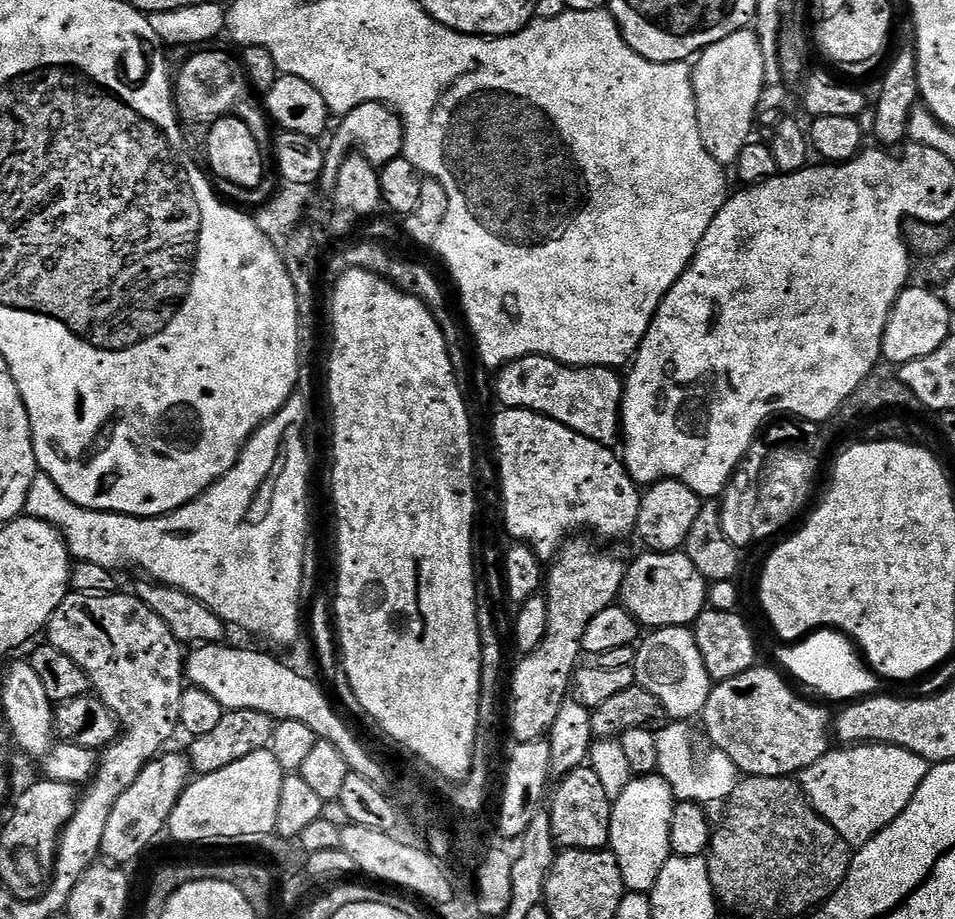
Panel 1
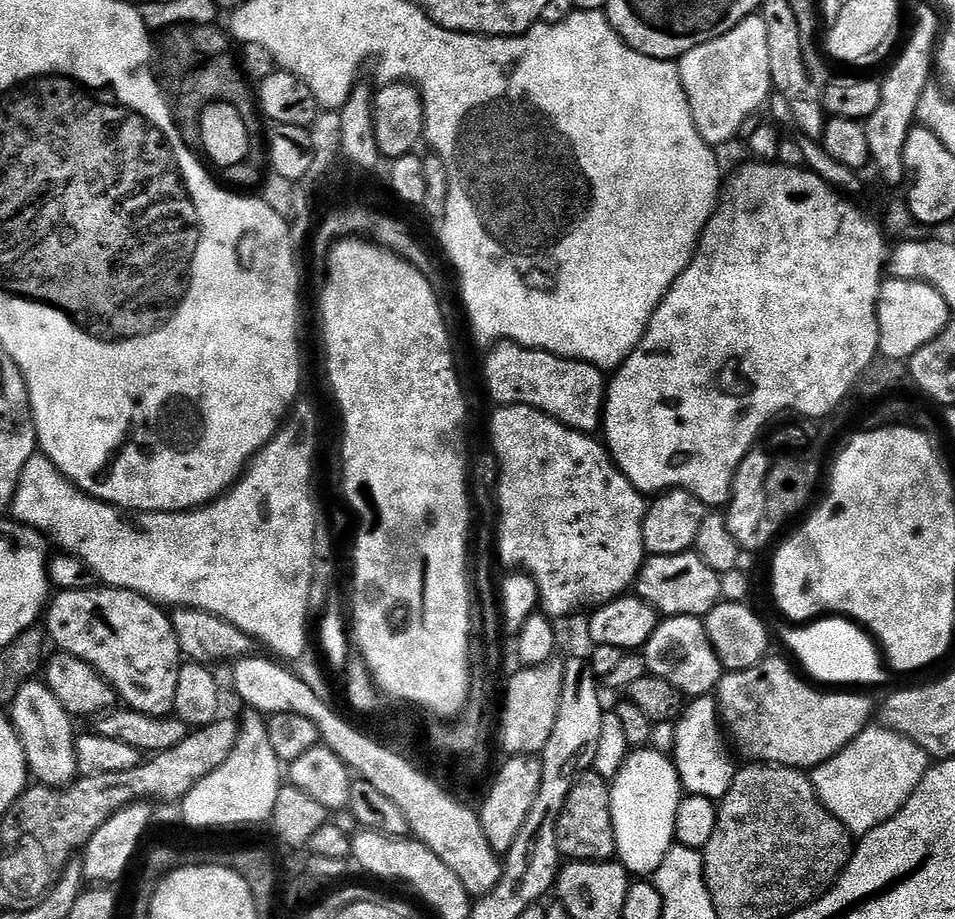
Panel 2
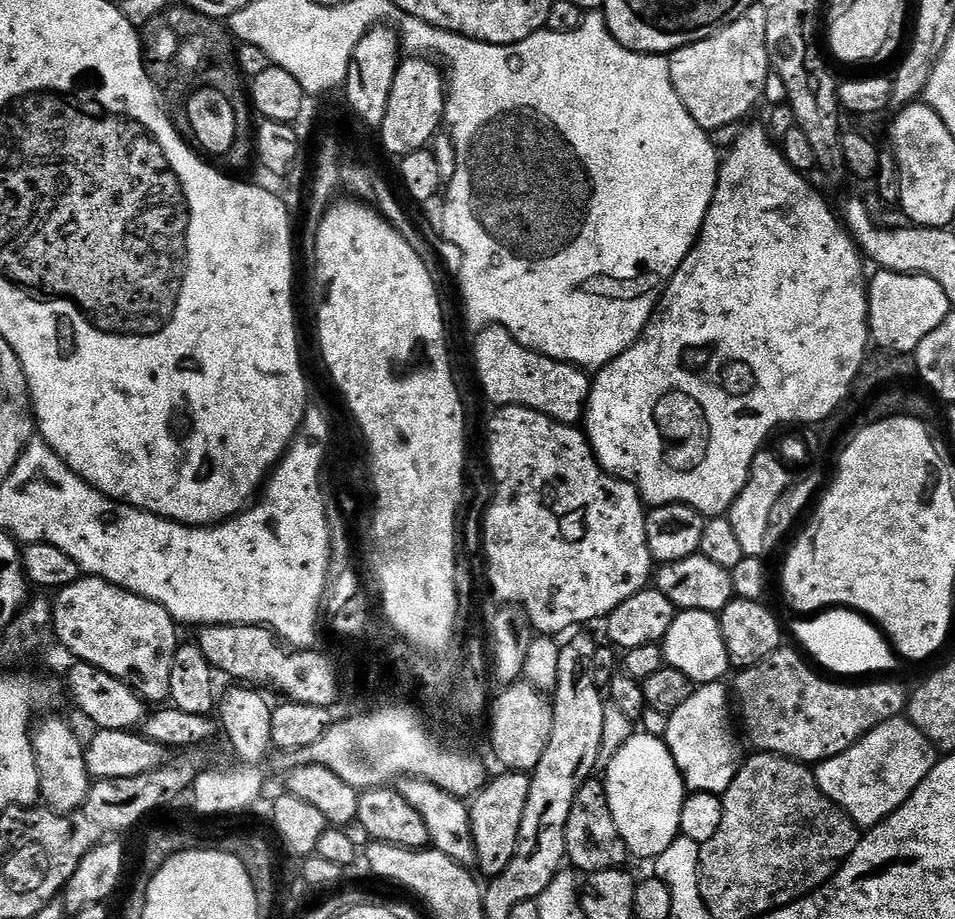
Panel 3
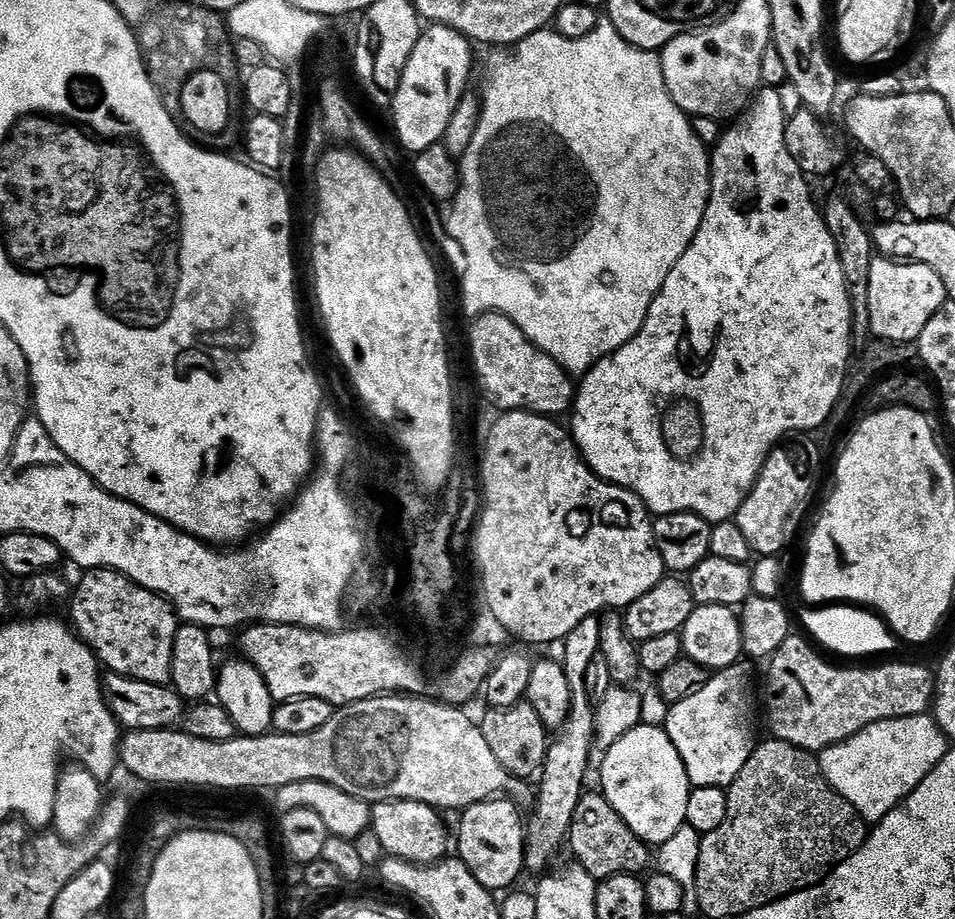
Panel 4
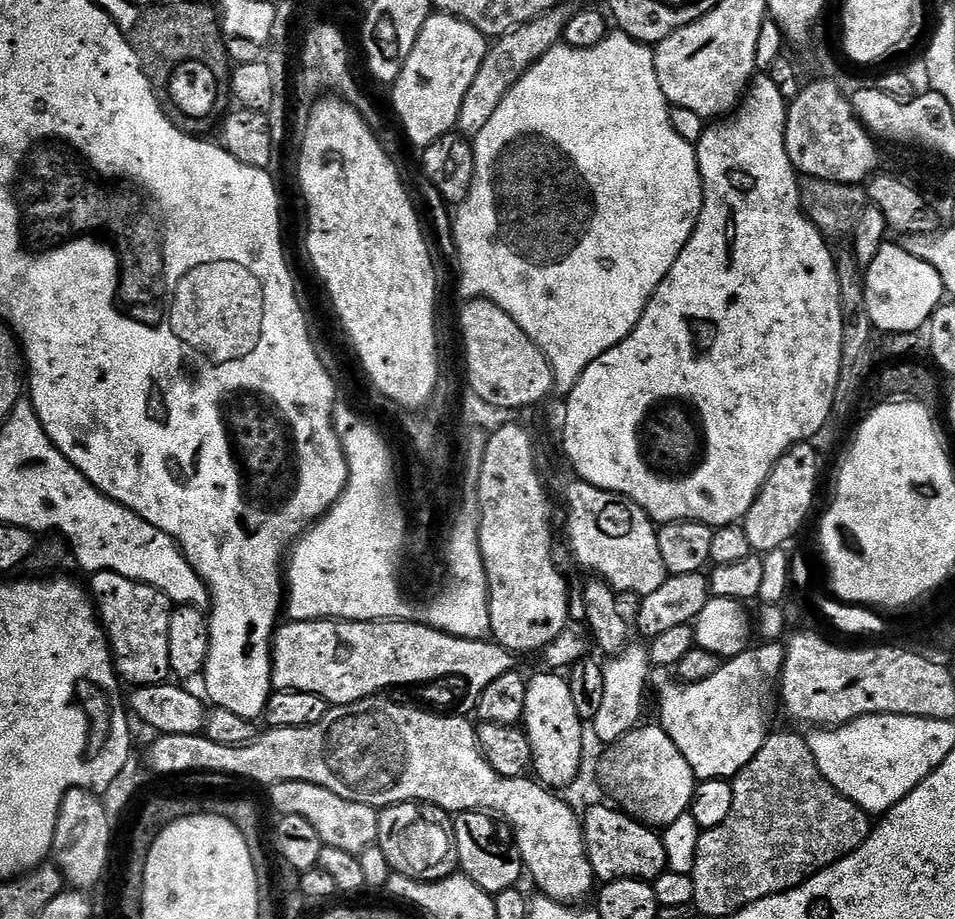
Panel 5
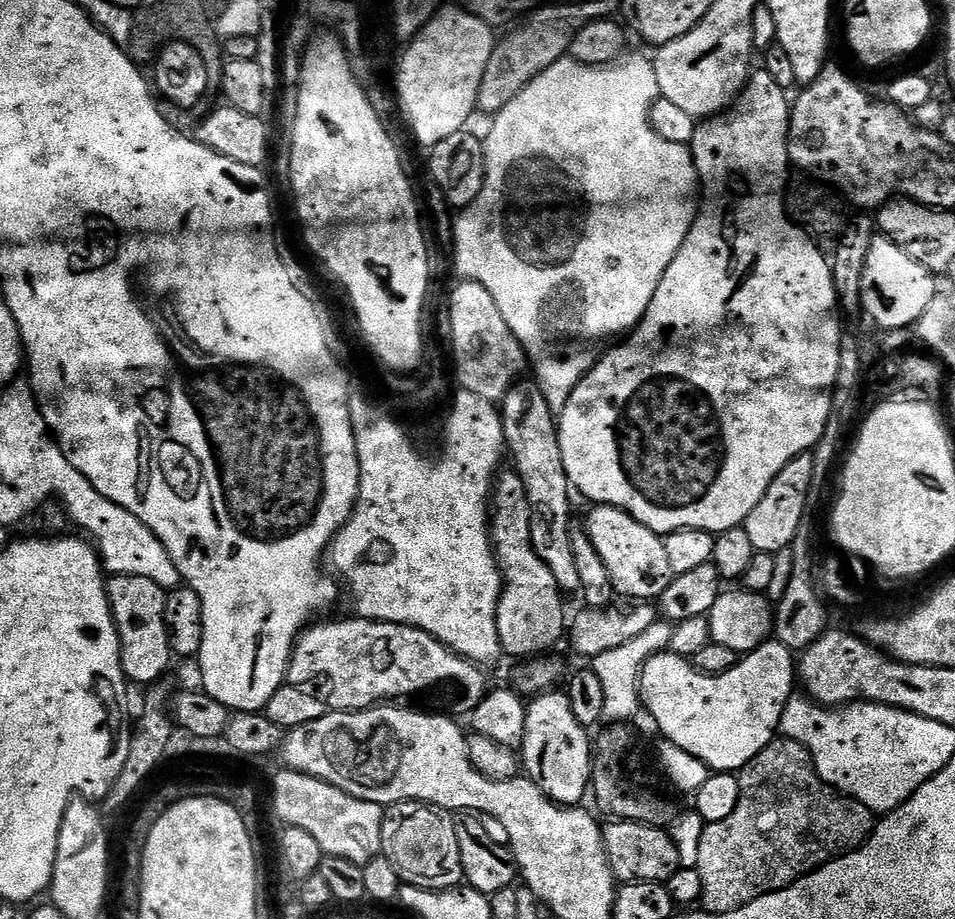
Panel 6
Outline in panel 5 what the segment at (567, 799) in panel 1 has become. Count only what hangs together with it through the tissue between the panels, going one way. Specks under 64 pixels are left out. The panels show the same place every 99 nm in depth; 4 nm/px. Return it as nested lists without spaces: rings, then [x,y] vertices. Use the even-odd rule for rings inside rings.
[[[596,804],[588,813],[583,813],[584,845],[590,858],[597,881],[646,880],[654,881],[668,871],[666,846],[663,835],[657,829],[640,823],[619,807],[607,808]]]

